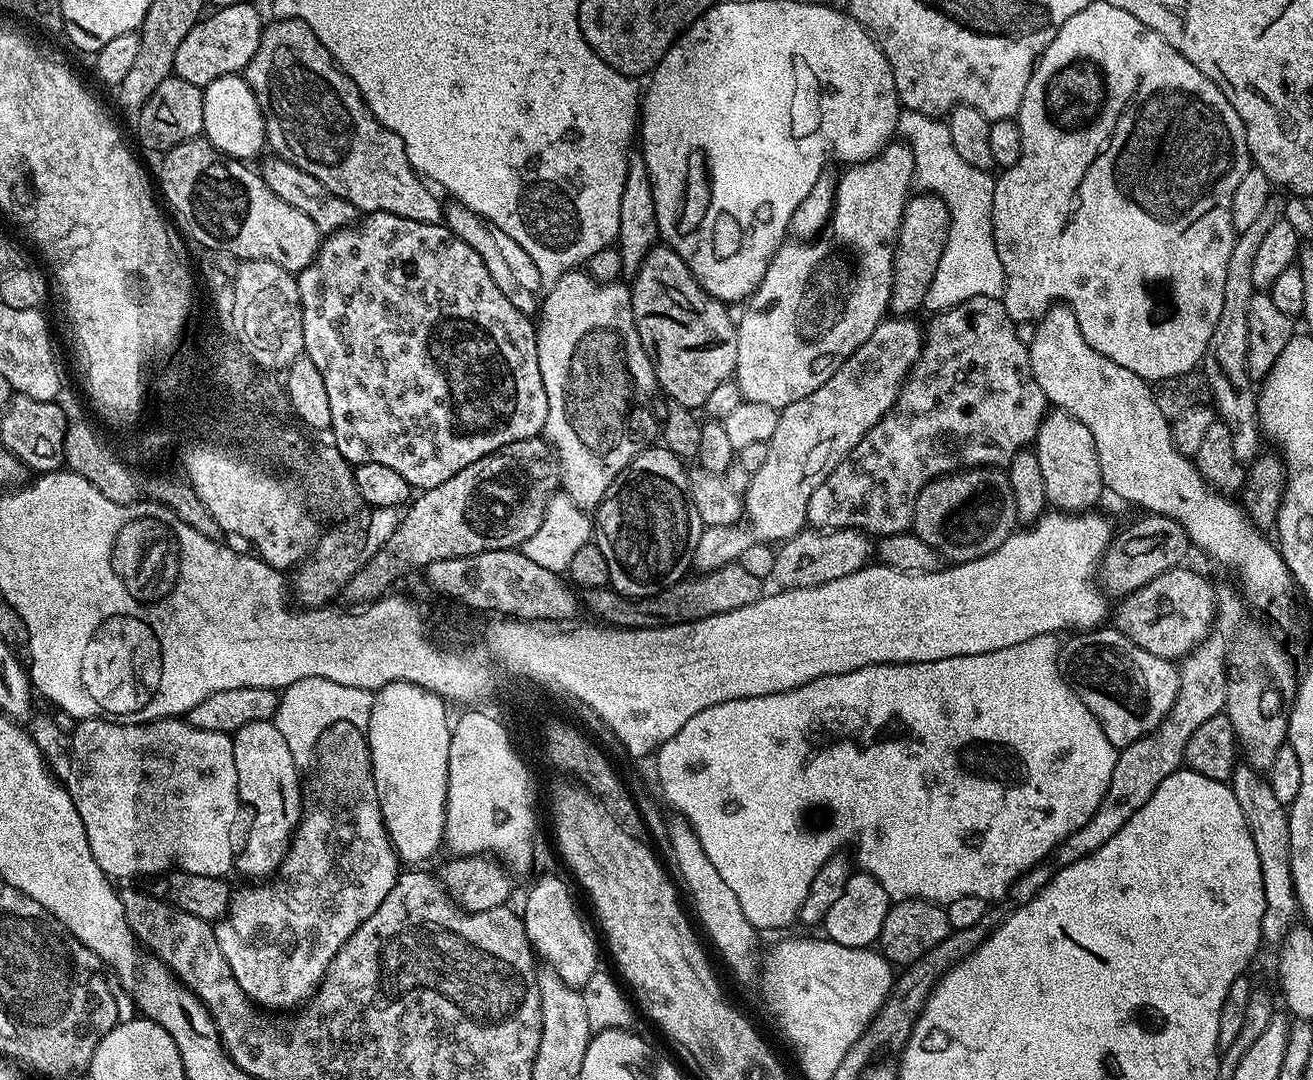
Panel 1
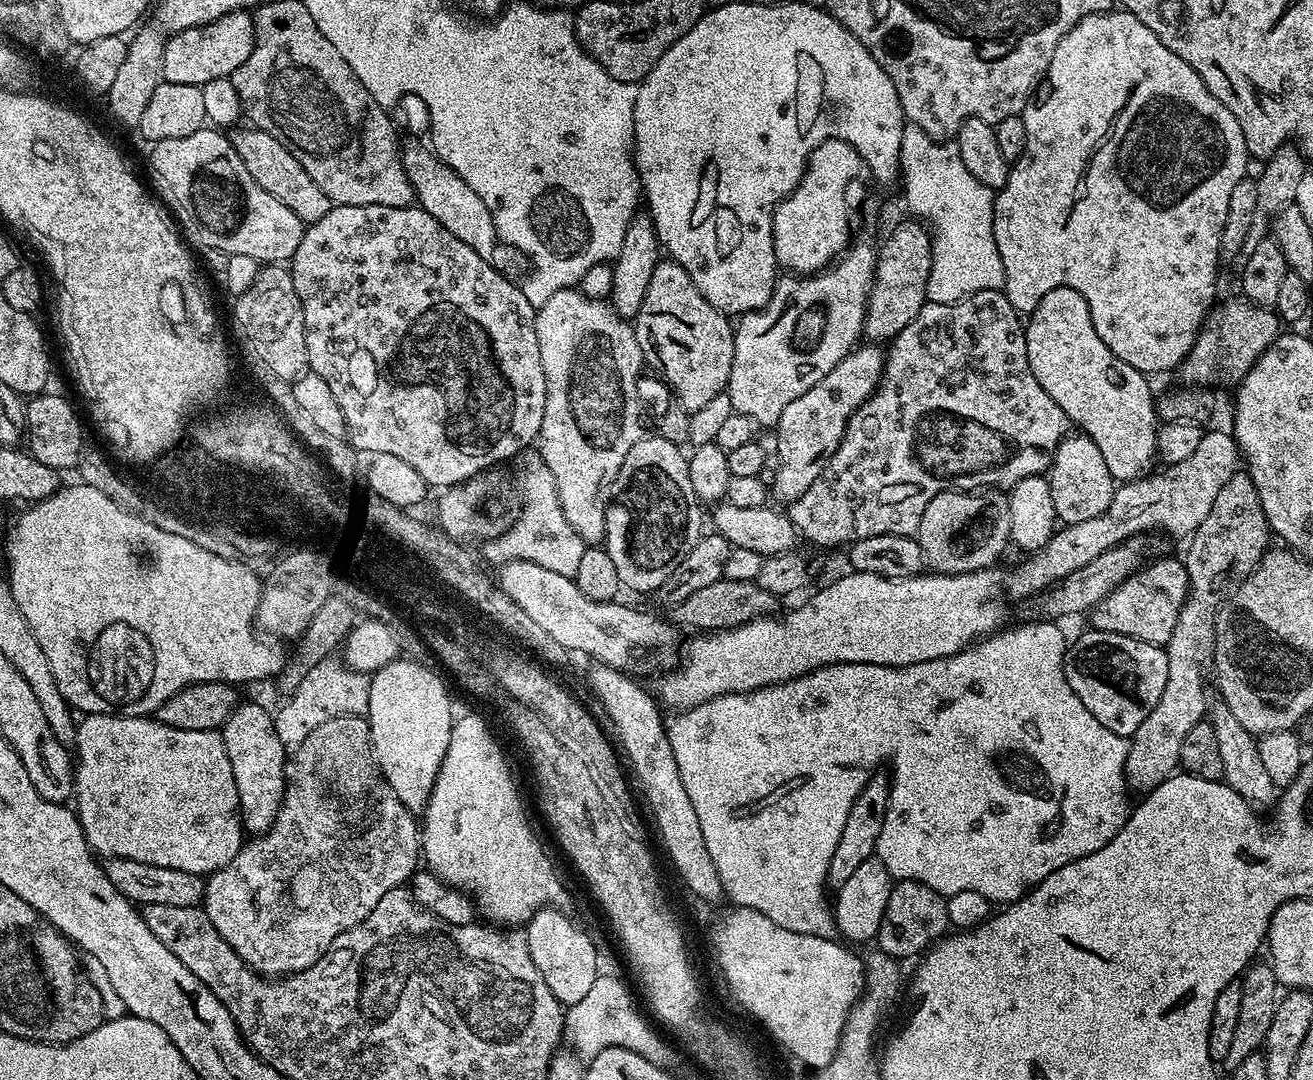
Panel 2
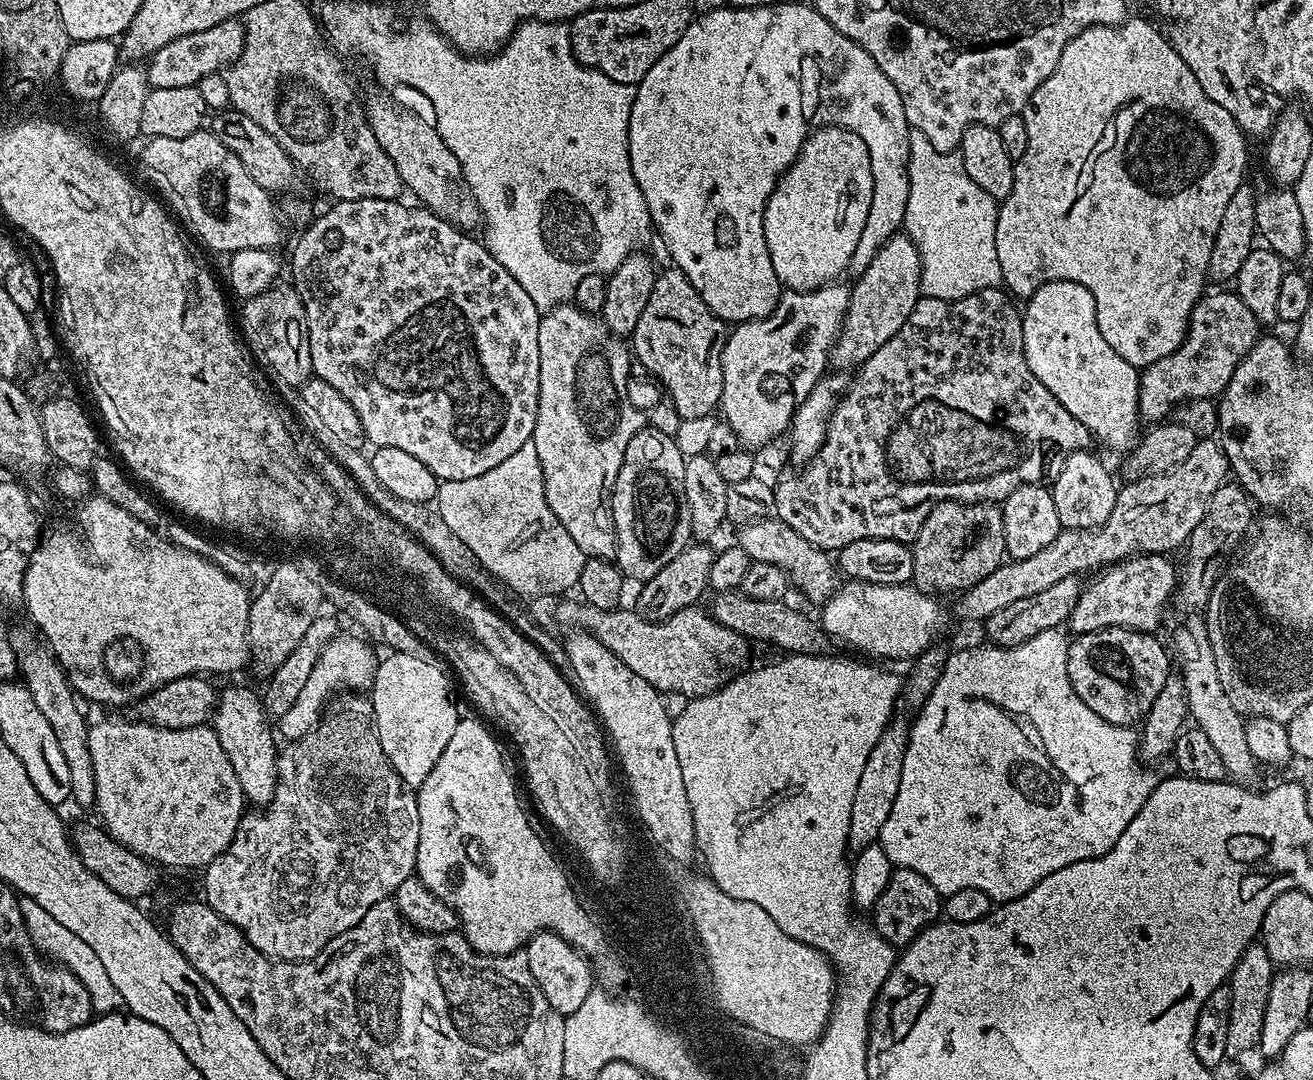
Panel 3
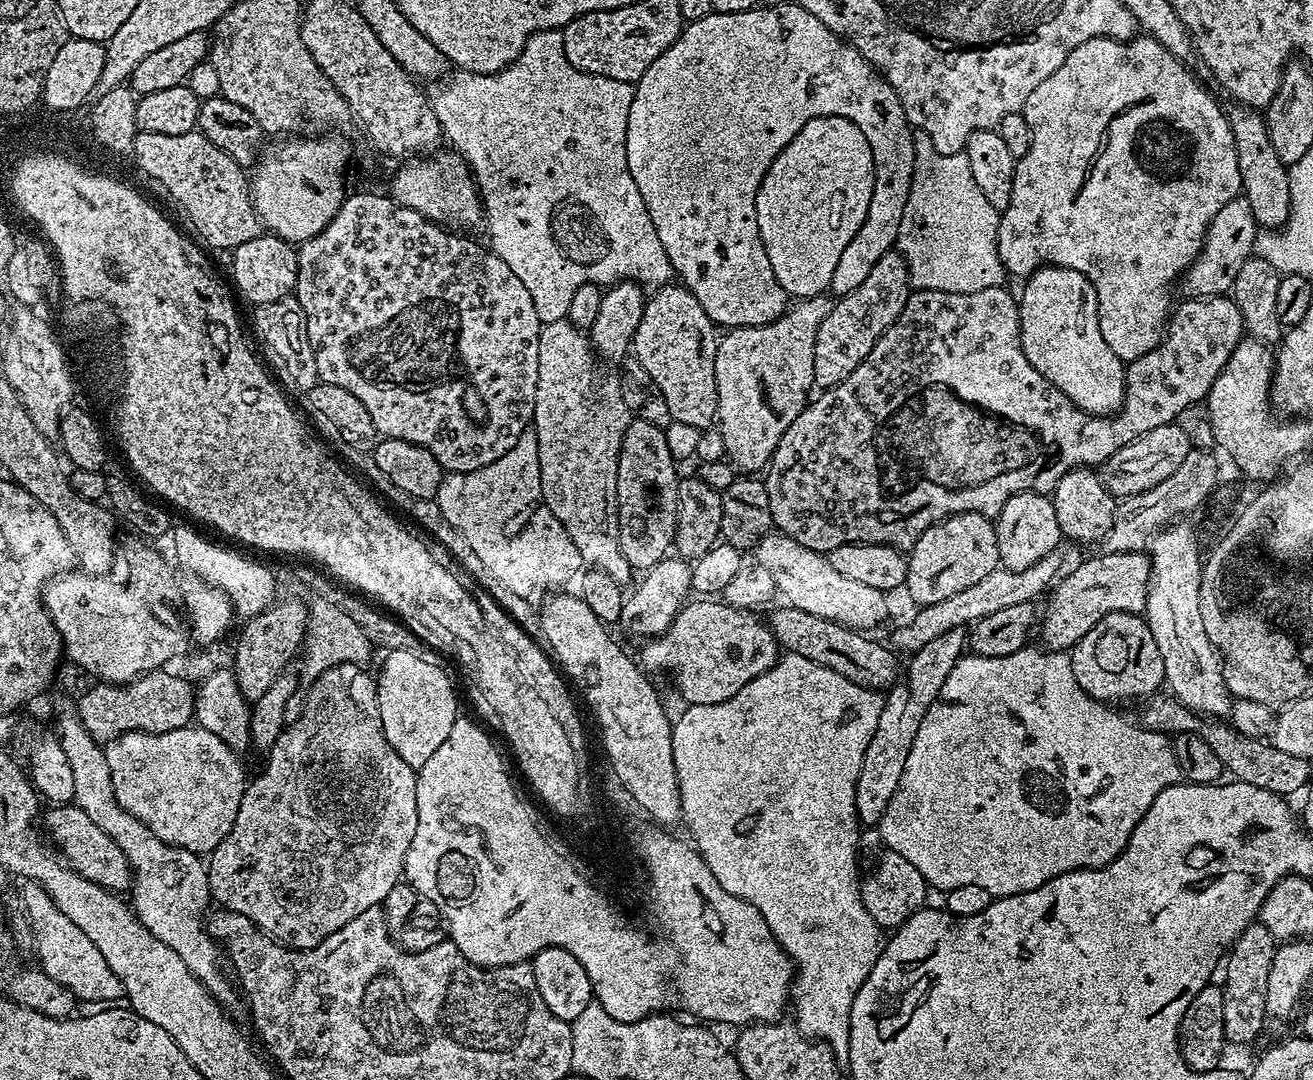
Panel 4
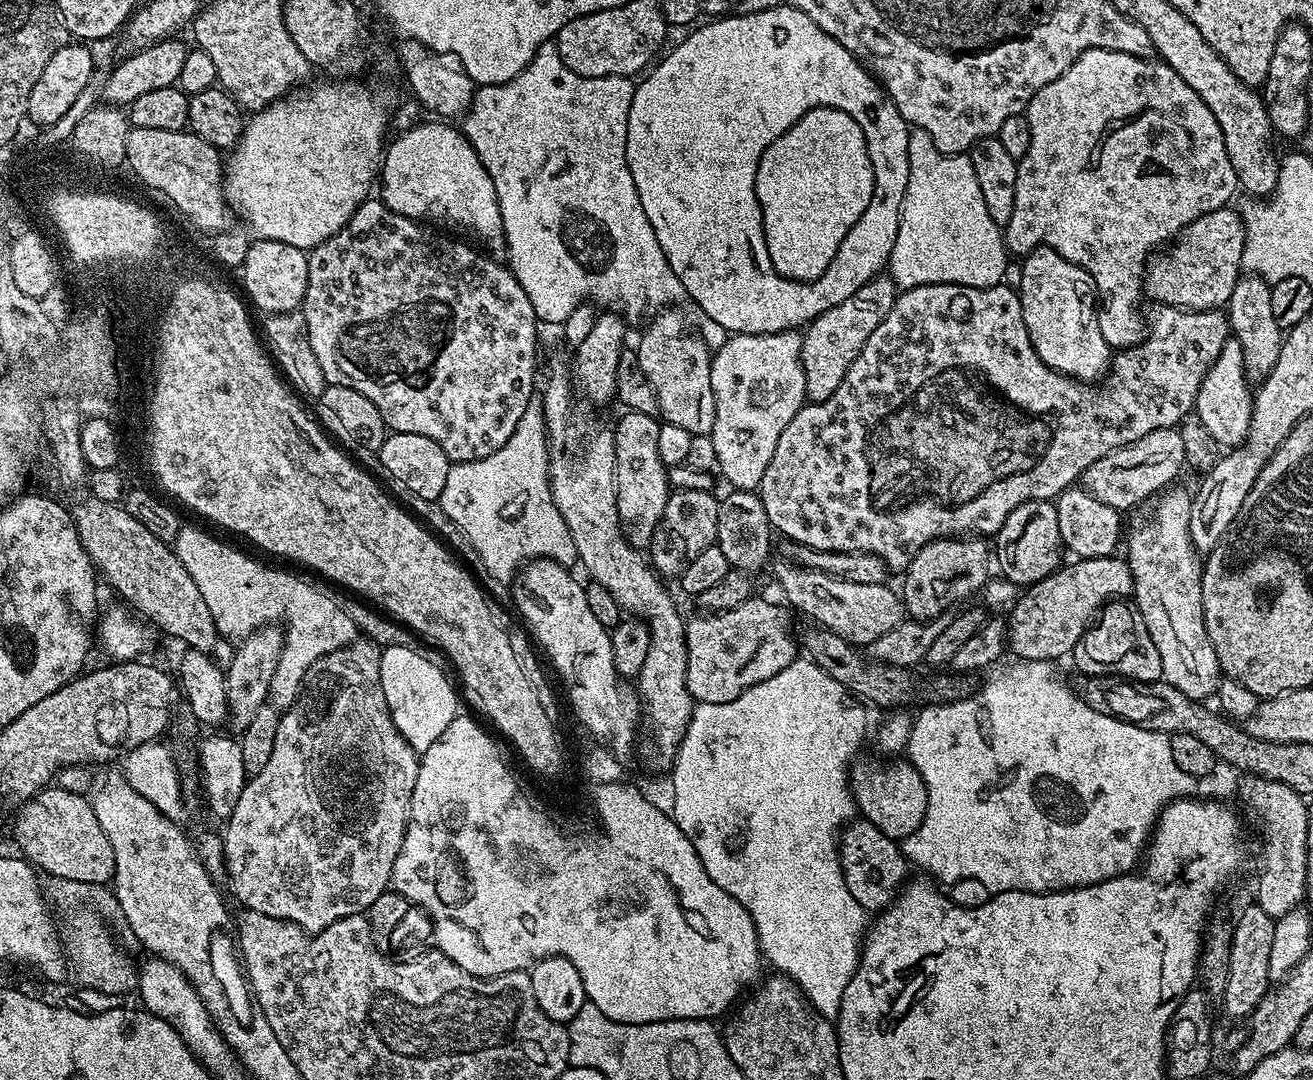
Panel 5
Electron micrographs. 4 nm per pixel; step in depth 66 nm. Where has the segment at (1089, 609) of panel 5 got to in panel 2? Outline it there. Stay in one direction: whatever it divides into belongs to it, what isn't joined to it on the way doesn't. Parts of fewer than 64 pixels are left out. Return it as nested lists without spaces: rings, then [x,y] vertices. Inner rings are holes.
[[[1161,558],[1126,578],[1110,594],[1090,609],[1091,627],[1097,632],[1117,632],[1142,642],[1167,645],[1170,634],[1178,622],[1184,601],[1188,599],[1188,572],[1183,559]]]

